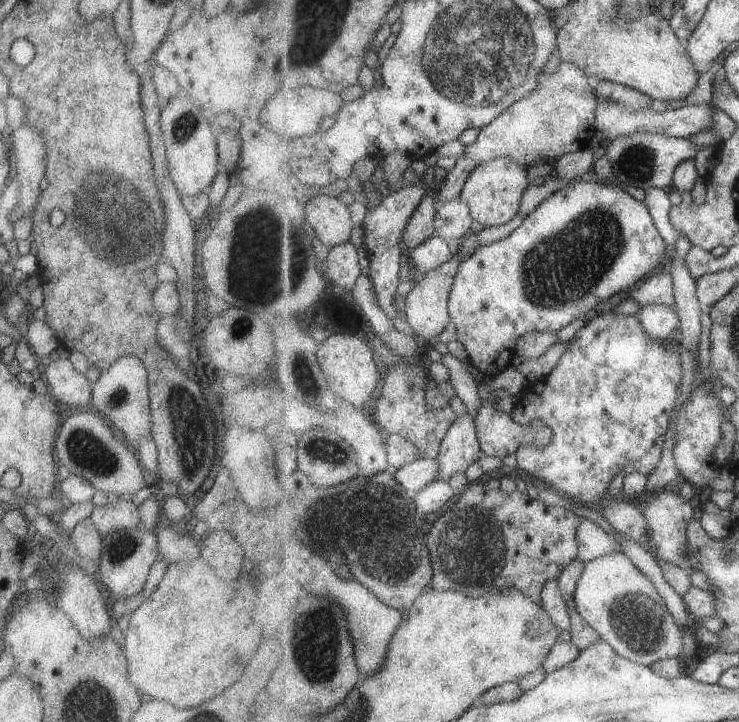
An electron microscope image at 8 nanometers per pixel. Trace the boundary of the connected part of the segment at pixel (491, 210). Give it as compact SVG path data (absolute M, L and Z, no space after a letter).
M503 156L476 166L460 196L469 204L475 223L482 225L483 228L503 226L518 214L517 210L527 186L530 184L526 167Z

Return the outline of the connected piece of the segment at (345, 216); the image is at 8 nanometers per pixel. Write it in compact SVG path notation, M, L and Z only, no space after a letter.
M310 194L306 203L308 223L313 229L318 245L323 249L330 249L349 241L354 227L348 201L344 202L339 196Z

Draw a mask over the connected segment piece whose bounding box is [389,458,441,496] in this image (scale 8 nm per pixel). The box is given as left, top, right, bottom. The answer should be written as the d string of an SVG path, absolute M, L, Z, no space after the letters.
M421 458L402 466L399 470L390 469L389 471L404 492L413 496L431 481L435 481L441 472L441 466L437 459Z

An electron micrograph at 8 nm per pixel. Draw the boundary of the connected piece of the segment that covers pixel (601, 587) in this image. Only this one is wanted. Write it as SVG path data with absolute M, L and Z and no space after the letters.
M611 552L590 560L581 574L574 598L581 616L599 632L615 650L640 665L655 665L668 658L679 659L685 650L685 632L673 616L664 597L659 594L656 583L643 570L639 570L625 553Z

